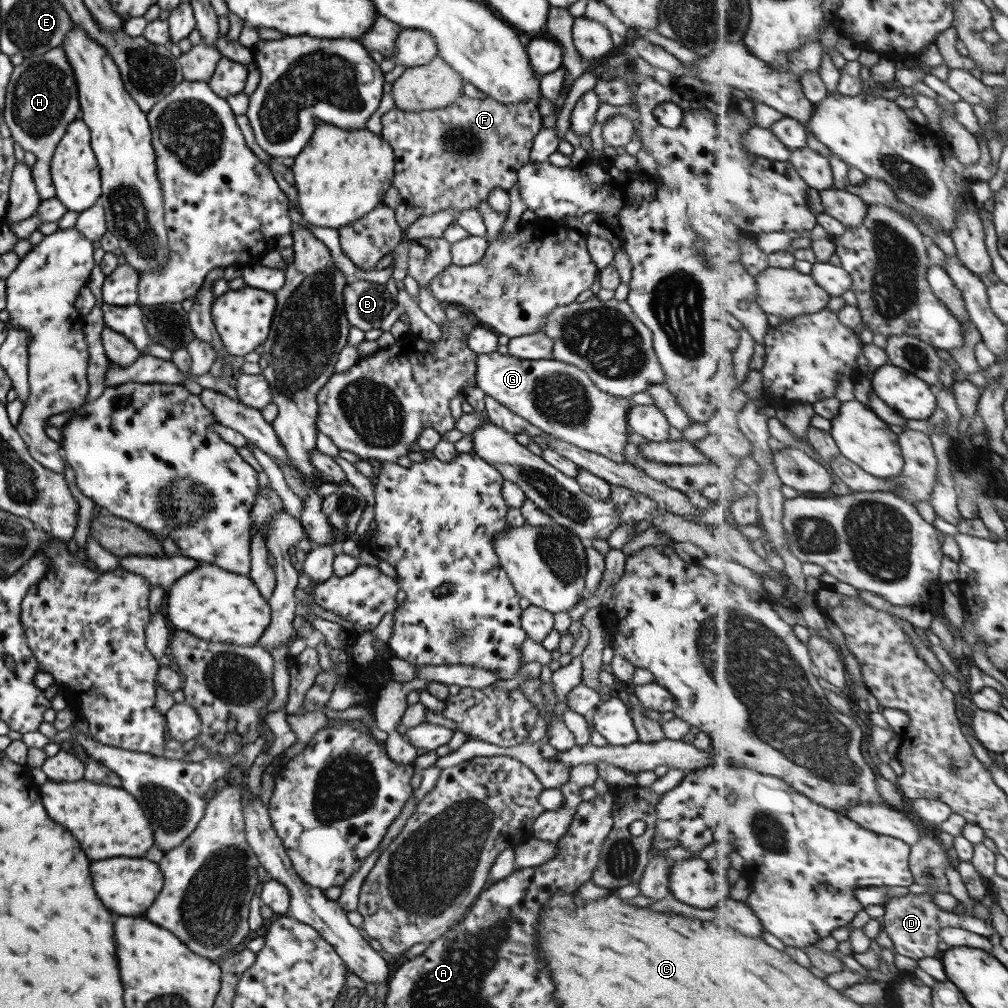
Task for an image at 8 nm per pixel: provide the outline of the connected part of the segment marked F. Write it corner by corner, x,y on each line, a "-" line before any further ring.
463,93
460,94
452,104
434,110
406,111
393,107
390,111
381,116
382,138
384,138
386,142
390,142
390,148
394,150
395,156
392,187
398,190
398,193
401,195
406,205
422,208
423,216
433,216
433,214
442,213
443,211
453,211
454,222
456,222
457,217
465,210
478,209
481,202
487,202
488,196
490,196
492,190
500,188
501,190
509,192
512,189
514,182
517,182
518,169
530,162
530,151
532,150
534,137
540,132
540,129
543,128
542,117
543,116
539,113
536,101
520,101
520,103
504,104
486,94
480,99
480,97
472,98

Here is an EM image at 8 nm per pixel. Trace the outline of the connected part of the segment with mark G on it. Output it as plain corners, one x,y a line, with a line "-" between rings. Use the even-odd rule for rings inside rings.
494,351
476,357
475,383
486,395
549,435
614,462
626,462
624,453
630,434
627,414
633,403
628,398
620,399
602,392
578,366
552,358
514,358

